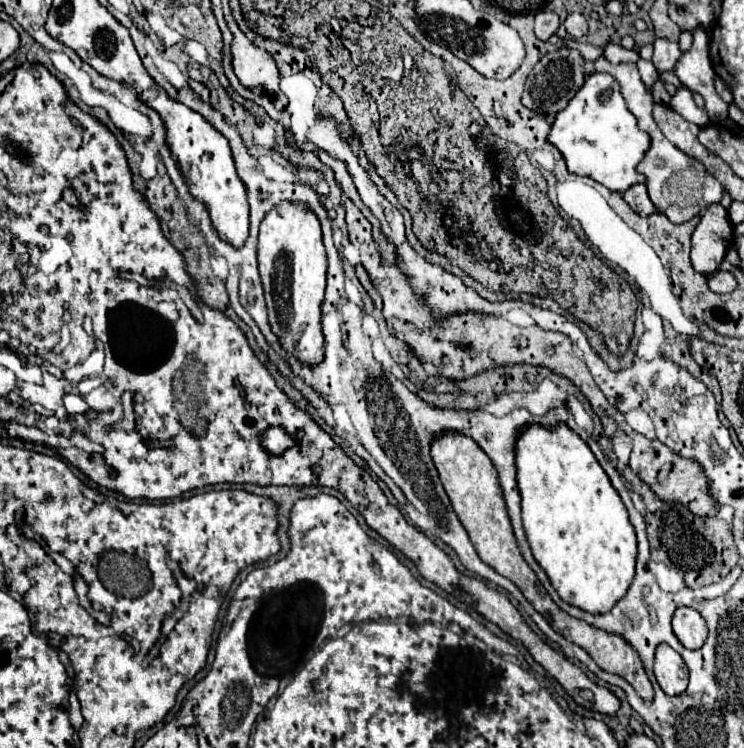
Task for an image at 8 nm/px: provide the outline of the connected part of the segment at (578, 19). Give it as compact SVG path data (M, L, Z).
M568 13L566 21L564 21L564 27L574 39L580 39L588 33L588 23L580 13Z

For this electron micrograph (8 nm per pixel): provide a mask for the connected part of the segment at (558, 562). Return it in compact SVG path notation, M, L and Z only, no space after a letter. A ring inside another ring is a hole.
M564 423L556 427L526 425L516 437L516 481L522 497L522 523L532 547L534 559L550 577L552 587L576 607L598 613L610 611L622 595L626 595L636 565L636 533L628 521L628 511L612 487L606 471L590 447Z

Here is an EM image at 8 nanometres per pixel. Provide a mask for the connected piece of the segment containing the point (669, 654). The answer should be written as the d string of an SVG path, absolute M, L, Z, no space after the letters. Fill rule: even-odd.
M658 645L654 655L654 677L662 691L668 695L680 695L686 689L686 675L684 659L670 645Z

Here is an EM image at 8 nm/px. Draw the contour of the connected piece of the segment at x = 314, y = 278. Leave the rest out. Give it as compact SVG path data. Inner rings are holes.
M280 201L260 223L258 269L262 275L268 319L272 331L280 337L282 347L304 363L322 359L320 305L326 289L326 249L322 243L320 221L306 203Z

